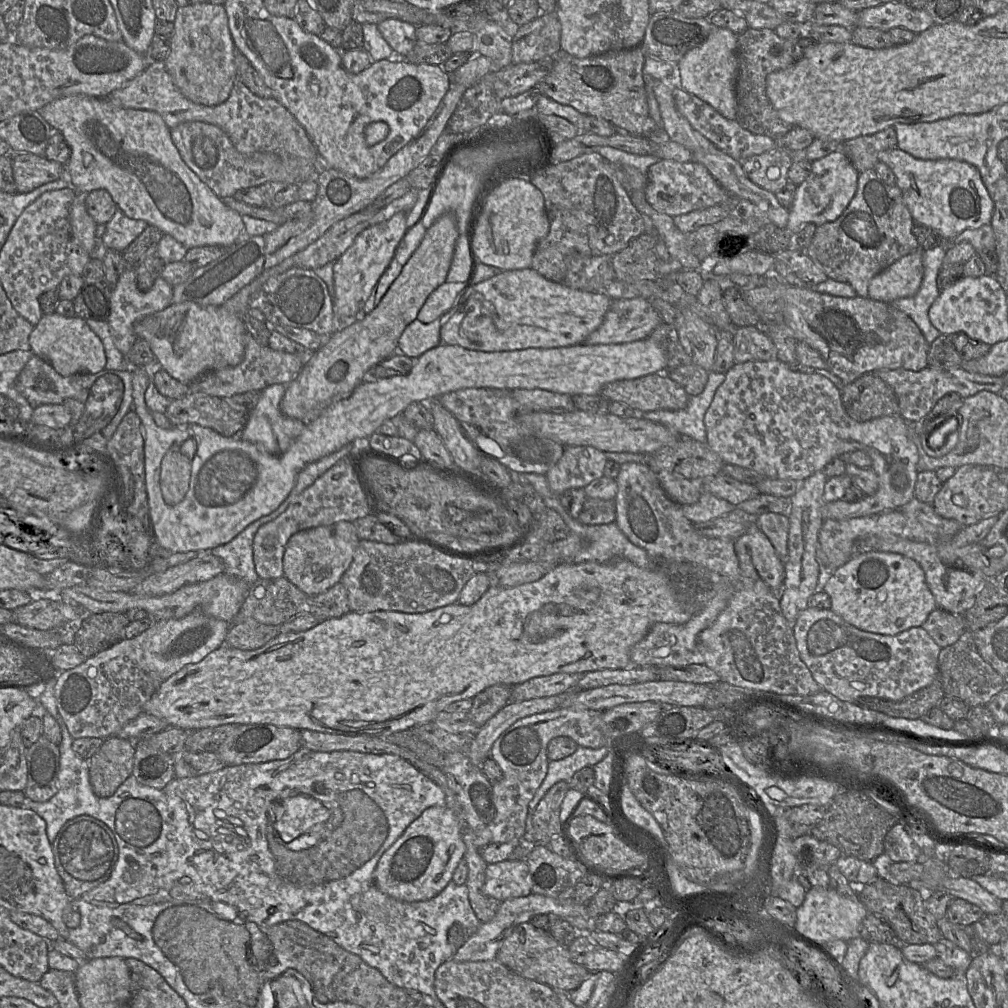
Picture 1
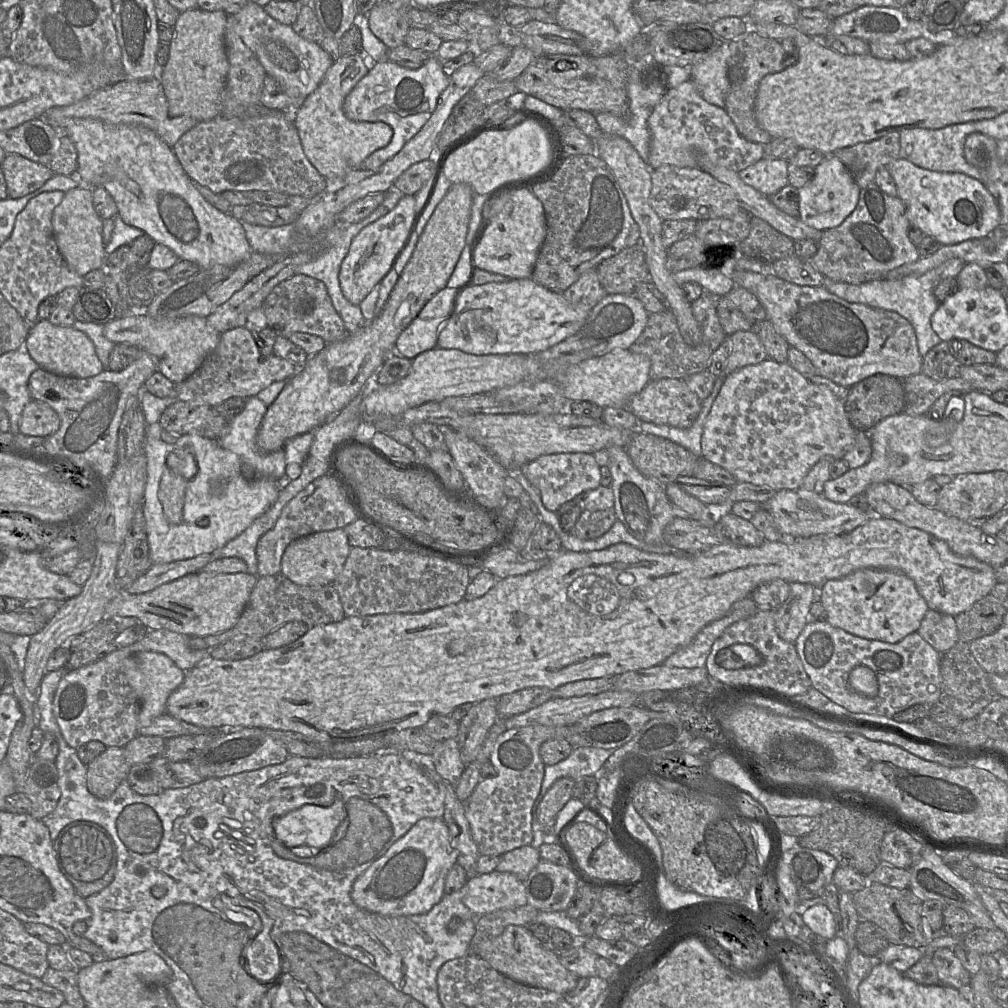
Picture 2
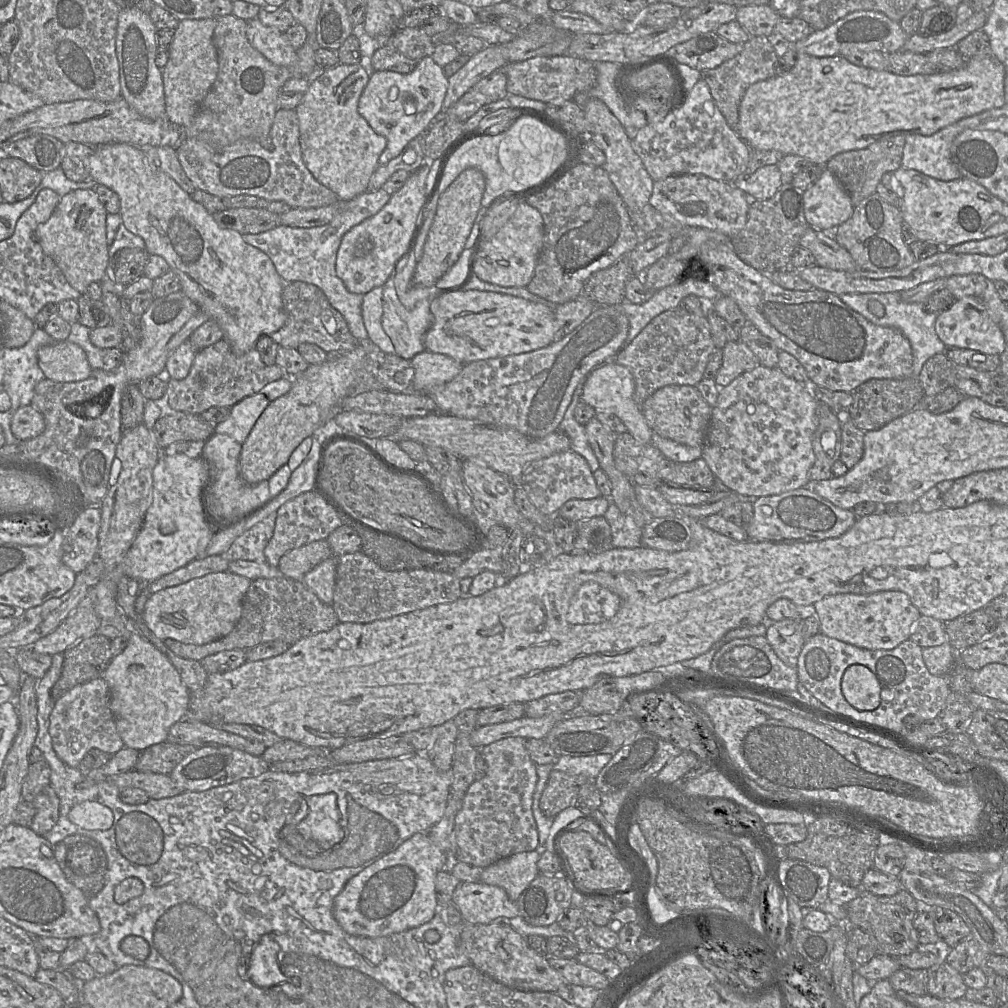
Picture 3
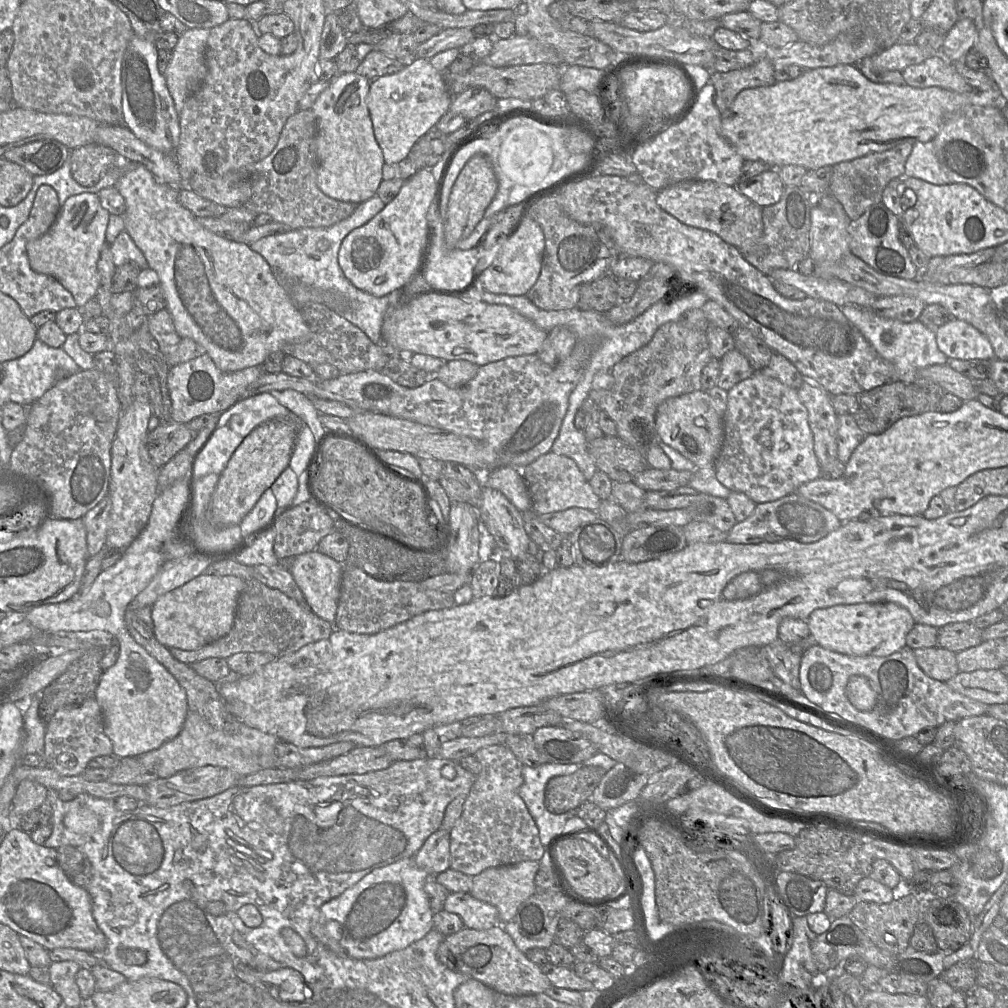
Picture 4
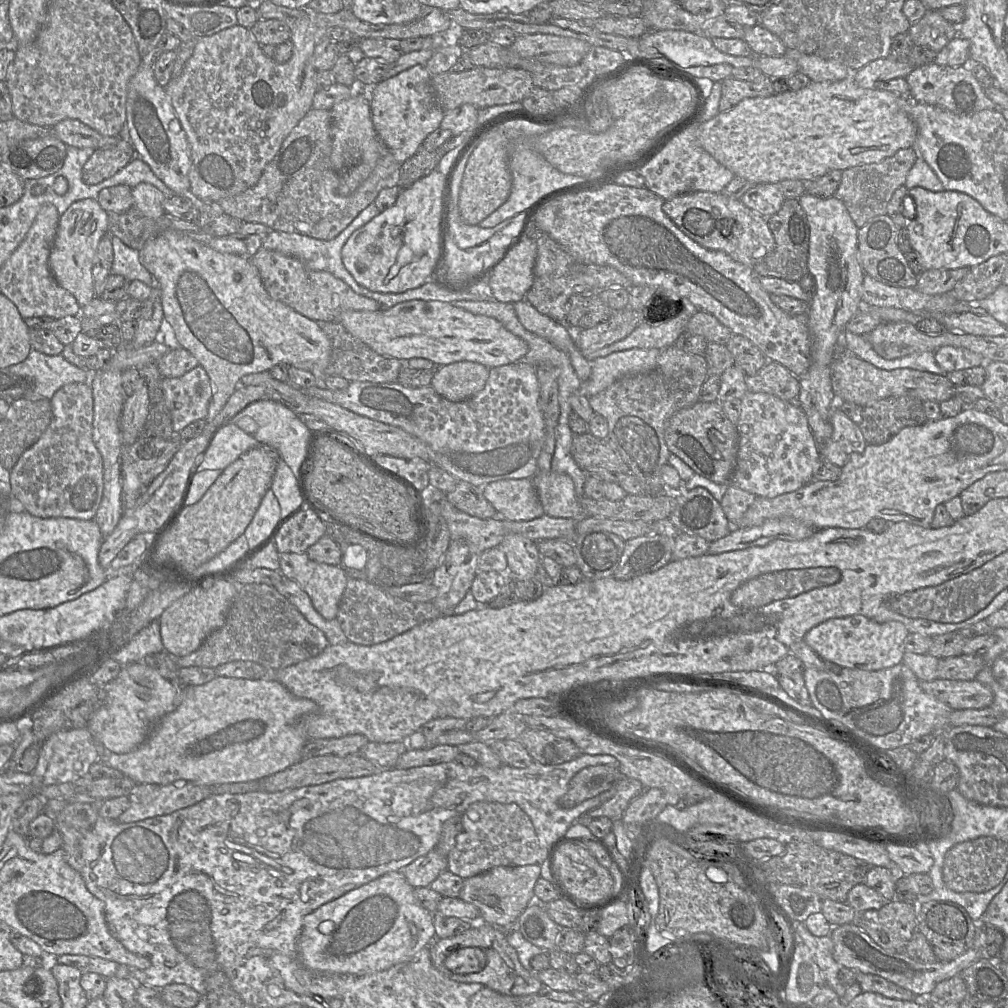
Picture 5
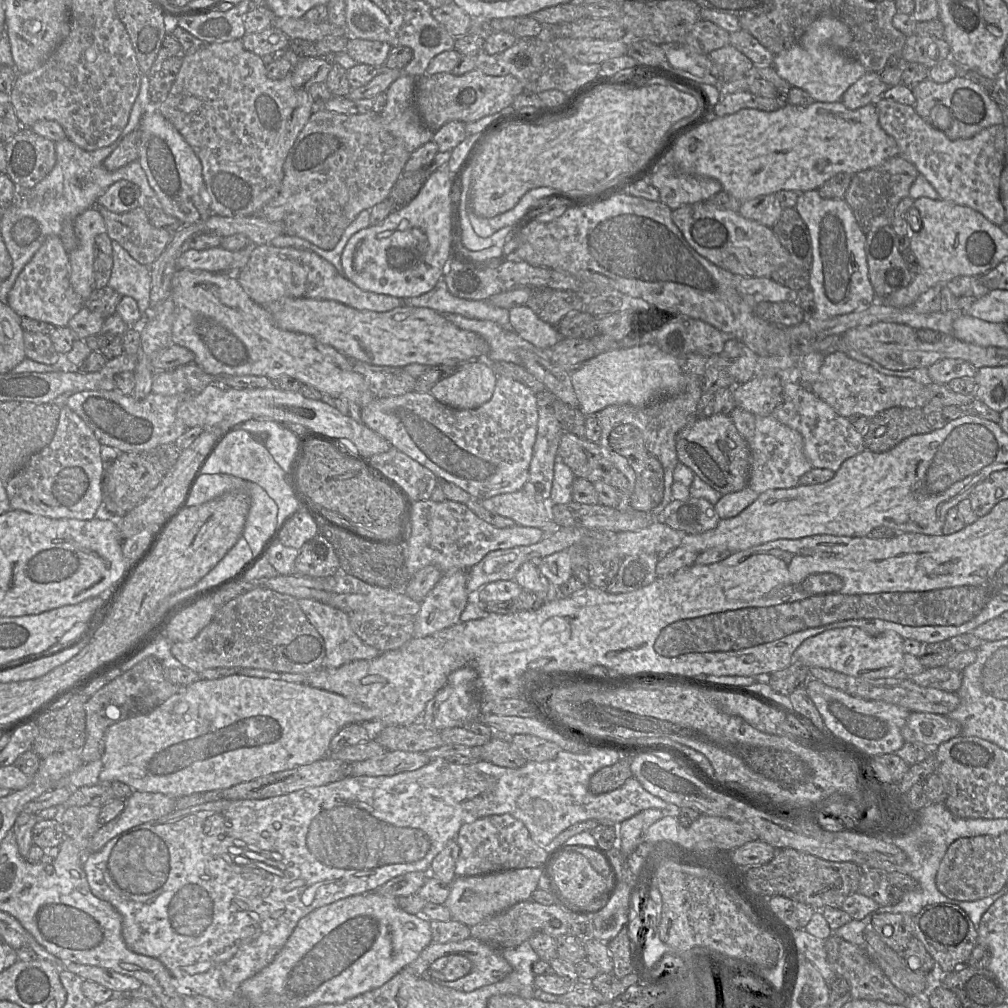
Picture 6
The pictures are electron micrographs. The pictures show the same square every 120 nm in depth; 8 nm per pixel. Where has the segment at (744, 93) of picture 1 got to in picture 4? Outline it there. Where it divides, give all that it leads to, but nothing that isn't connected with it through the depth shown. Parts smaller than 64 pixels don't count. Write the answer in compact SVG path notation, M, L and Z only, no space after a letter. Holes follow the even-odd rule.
M761 51L755 63L747 68L711 72L709 83L714 86L714 103L722 116L742 90L771 86L775 82L773 65L767 54Z

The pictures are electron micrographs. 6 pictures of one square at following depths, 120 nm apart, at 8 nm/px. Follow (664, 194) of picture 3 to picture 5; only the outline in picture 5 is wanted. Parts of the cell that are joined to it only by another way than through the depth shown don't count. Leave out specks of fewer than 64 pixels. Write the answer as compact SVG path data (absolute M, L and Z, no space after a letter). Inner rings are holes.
M696 191L681 194L664 200L663 211L683 233L701 246L724 252L752 269L756 261L775 248L767 218L746 207L741 200L723 193Z

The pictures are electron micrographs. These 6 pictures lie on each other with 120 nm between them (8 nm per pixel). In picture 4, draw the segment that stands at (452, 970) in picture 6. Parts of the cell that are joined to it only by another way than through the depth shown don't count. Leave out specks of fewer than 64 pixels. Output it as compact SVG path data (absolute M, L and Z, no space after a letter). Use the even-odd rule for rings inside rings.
M501 924L484 930L464 927L444 938L436 956L447 968L469 975L504 994L533 995L544 993L552 986L541 967L531 962L526 954L517 948Z

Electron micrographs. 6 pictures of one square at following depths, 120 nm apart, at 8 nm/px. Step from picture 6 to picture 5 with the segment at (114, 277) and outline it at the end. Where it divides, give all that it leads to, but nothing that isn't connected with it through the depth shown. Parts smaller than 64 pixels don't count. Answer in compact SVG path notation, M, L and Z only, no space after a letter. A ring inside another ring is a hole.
M118 237L112 238L113 263L111 273L121 275L130 282L139 280L148 286L154 286L155 278L141 264L139 260L139 251L125 245Z

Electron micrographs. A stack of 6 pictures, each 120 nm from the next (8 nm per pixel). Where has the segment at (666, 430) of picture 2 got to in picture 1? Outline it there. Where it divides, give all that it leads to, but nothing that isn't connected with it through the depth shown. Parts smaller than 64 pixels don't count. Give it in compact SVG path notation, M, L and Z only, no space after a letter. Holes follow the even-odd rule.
M709 372L704 390L690 396L687 406L681 410L655 410L641 413L642 417L663 424L681 437L690 437L699 442L706 442L707 434L704 417L717 388L725 380L724 373Z

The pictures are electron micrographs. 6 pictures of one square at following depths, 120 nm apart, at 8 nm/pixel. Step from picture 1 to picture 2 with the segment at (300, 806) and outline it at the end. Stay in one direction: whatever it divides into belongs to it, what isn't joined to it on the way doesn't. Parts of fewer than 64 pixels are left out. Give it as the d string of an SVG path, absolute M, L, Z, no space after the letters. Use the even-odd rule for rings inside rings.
M340 800L329 807L307 804L274 822L275 838L286 847L310 847L310 854L326 849L345 819Z

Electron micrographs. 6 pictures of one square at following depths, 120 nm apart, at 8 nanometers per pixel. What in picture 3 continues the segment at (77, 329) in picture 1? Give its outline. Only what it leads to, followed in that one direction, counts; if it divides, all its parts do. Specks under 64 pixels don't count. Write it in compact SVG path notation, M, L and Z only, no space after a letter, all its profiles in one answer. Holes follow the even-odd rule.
M67 339L40 347L37 359L45 378L56 382L82 381L92 372L85 351Z

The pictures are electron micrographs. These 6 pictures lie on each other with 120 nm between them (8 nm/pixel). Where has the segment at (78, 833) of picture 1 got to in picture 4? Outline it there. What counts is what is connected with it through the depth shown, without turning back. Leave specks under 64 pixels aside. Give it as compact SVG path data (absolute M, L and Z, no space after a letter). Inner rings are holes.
M72 845L57 848L57 861L69 880L87 888L92 879L92 865L85 853Z

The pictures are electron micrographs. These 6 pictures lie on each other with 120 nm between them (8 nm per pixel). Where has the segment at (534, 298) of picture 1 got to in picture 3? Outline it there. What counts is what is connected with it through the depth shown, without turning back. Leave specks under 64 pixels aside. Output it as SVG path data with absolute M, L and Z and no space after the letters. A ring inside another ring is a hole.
M492 291L441 293L430 303L433 322L424 338L425 350L468 363L544 348L555 342L558 321L552 303L536 303Z

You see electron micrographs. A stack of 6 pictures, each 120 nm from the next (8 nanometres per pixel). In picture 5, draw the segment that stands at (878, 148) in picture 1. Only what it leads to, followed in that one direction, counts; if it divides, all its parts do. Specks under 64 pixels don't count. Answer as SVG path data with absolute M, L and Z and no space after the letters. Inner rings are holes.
M914 149L898 150L893 156L879 163L862 164L843 170L841 182L833 197L843 202L858 228L870 219L887 214L887 205L893 193L904 186L909 170L914 165L917 154Z

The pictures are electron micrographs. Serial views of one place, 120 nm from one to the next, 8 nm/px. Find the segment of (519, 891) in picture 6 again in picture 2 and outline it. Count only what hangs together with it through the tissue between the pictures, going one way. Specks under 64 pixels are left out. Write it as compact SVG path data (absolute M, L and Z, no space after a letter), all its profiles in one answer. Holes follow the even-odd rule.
M526 845L503 854L495 870L512 873L525 882L540 860L539 849Z

